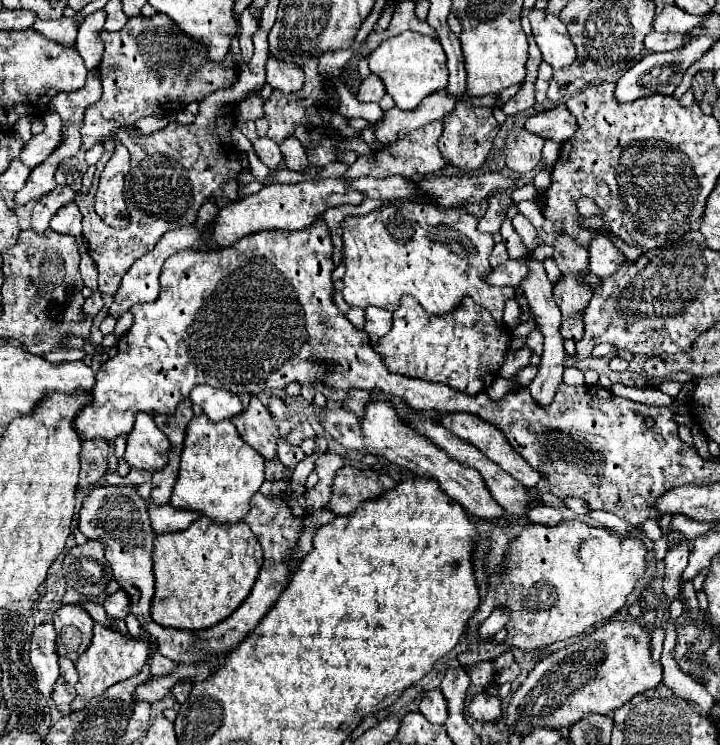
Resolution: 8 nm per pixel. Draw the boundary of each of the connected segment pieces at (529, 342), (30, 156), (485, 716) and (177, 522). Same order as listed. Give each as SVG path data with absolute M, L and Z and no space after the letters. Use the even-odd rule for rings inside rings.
M535 328L529 336L526 338L526 345L531 348L531 350L539 354L539 356L543 353L543 335L541 332L539 332L539 329Z
M47 110L45 116L43 116L43 120L45 120L45 130L41 134L33 136L25 144L25 148L21 152L21 160L29 168L39 166L63 142L63 134L61 134L63 122L61 122L61 116L57 112L53 112L53 110Z
M479 692L469 704L469 714L479 722L497 722L503 716L501 700L497 696L487 696L485 692Z
M149 502L149 516L151 516L151 526L153 526L155 534L169 534L169 532L185 530L201 514L189 512L189 510L177 510L177 508L169 506L169 504L153 506Z

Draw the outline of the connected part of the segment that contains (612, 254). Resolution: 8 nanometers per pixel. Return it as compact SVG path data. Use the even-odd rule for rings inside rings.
M595 234L589 242L589 270L591 274L603 276L603 274L613 274L615 266L621 264L625 256L611 244L609 238L603 234Z

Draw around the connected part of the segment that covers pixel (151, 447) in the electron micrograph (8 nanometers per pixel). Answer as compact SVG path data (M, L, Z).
M139 412L131 434L127 436L125 460L131 468L155 472L167 464L171 452L169 438L157 428L155 420L147 412Z

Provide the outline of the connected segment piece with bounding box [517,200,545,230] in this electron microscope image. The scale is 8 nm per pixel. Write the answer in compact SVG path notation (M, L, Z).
M527 200L527 202L519 202L517 208L519 208L519 212L521 212L523 216L527 216L527 218L533 222L533 226L535 226L537 230L543 228L545 218L543 218L543 214L541 214L541 210L539 210L539 206L537 206L535 202L531 202L531 200Z

